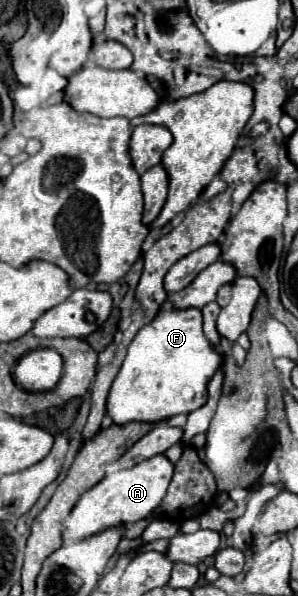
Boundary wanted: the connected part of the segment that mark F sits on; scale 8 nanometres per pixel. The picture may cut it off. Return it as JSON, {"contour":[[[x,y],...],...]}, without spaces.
{"contour":[[[172,307],[170,311],[160,311],[152,323],[136,333],[128,347],[124,365],[112,383],[108,411],[114,423],[160,421],[178,413],[192,413],[206,405],[208,383],[222,361],[222,355],[210,347],[202,333],[200,309],[188,307],[176,311],[176,307]]]}

